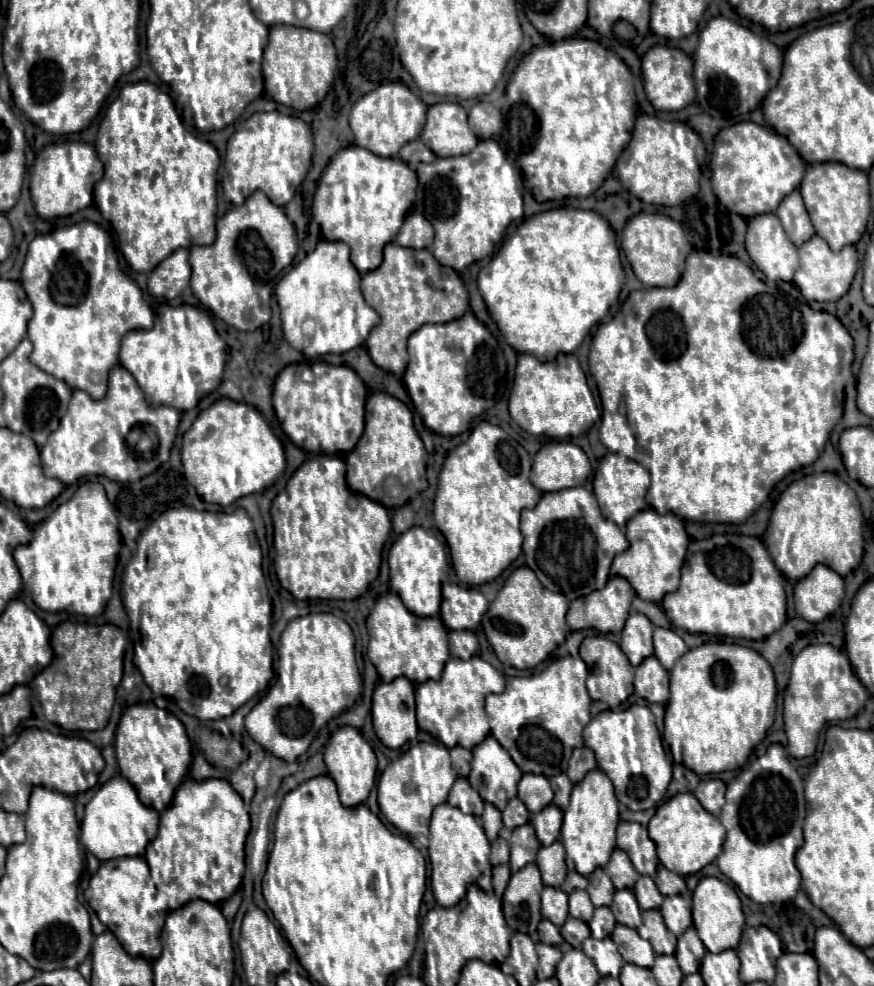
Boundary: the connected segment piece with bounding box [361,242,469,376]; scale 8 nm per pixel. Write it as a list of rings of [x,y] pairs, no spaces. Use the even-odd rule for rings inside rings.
[[[389,242],[383,250],[383,264],[361,278],[363,298],[381,316],[381,322],[371,330],[365,346],[371,360],[395,376],[401,376],[407,366],[407,338],[427,322],[451,322],[463,316],[469,308],[467,290],[459,274],[441,266],[429,250],[403,248]]]

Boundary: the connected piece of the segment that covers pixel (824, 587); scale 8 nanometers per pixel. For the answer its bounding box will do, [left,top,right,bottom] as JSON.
[795,564,845,622]

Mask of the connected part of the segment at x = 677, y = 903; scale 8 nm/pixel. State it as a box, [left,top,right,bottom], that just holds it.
[659,896,693,936]

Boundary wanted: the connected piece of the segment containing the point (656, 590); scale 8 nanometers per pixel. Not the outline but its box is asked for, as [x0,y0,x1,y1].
[611,508,689,602]

